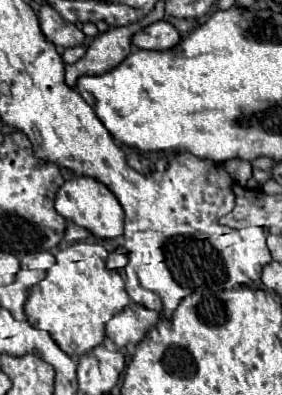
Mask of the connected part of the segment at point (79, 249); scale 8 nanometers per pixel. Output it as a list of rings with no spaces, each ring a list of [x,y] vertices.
[[[72,243],[56,253],[56,263],[46,277],[30,289],[26,303],[28,323],[36,329],[46,329],[58,347],[70,355],[80,357],[104,341],[104,325],[120,313],[130,297],[124,287],[120,271],[106,267],[108,251],[98,243]]]

